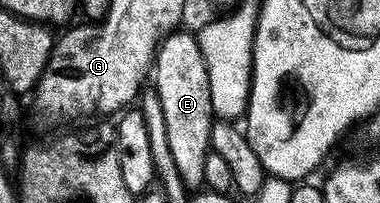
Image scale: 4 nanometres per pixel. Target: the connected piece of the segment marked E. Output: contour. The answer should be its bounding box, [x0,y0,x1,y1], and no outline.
[155,32,215,187]

